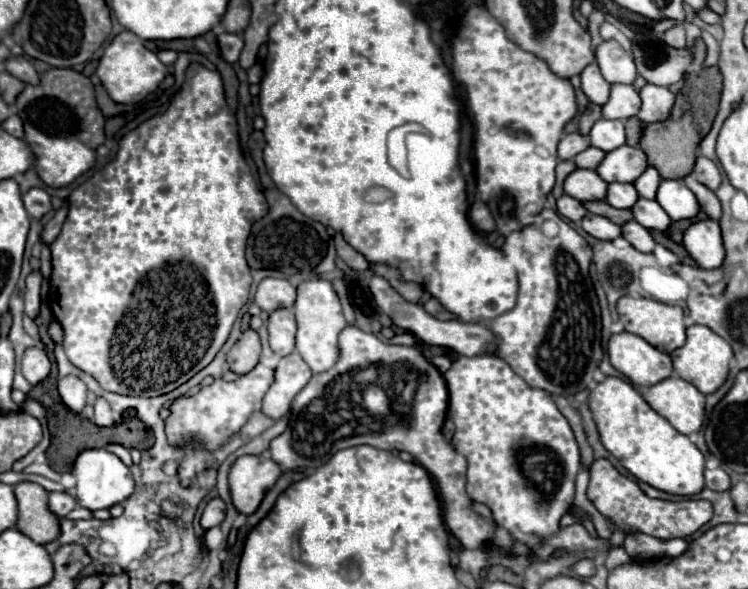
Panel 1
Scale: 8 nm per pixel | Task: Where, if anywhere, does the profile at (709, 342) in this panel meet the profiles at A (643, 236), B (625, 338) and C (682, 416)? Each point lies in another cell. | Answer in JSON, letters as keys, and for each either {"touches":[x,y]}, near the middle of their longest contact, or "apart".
{"A":"apart","B":{"touches":[672,363]},"C":{"touches":[690,383]}}

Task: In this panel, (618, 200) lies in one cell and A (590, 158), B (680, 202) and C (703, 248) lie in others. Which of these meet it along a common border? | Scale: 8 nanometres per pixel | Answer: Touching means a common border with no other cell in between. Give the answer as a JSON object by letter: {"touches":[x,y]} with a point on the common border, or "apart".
{"A":"apart","B":"apart","C":"apart"}

